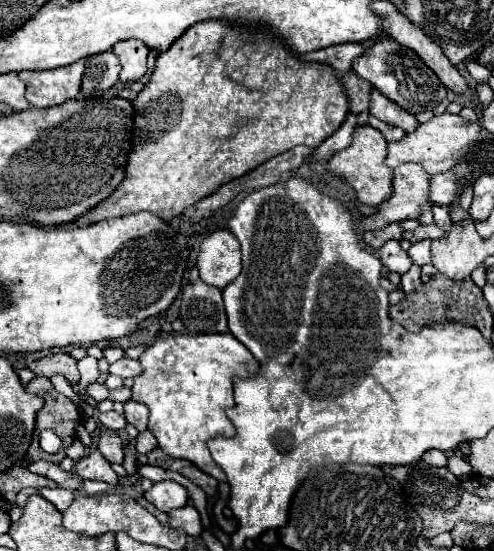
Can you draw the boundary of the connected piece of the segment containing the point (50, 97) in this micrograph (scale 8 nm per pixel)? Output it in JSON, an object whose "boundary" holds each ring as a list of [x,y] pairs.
{"boundary":[[[77,60],[65,68],[43,70],[43,72],[19,72],[17,76],[25,82],[25,98],[35,108],[49,108],[73,100],[79,96],[81,76],[85,60]]]}

